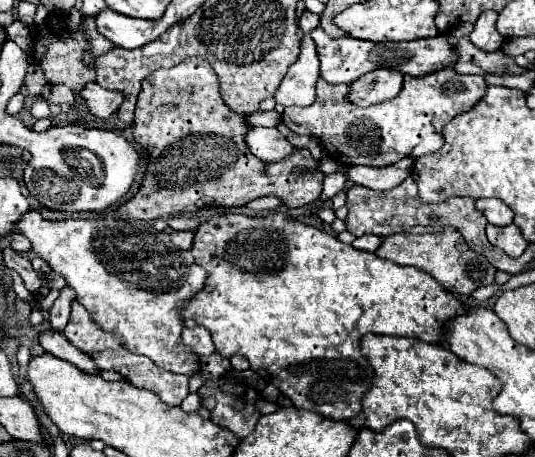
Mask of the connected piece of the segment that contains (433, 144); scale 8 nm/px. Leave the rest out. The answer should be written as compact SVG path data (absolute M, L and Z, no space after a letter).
M430 136L430 138L422 140L422 142L414 148L412 156L414 156L414 158L420 158L420 156L424 156L424 154L428 154L428 152L436 152L436 150L442 148L442 144L444 144L444 136Z

